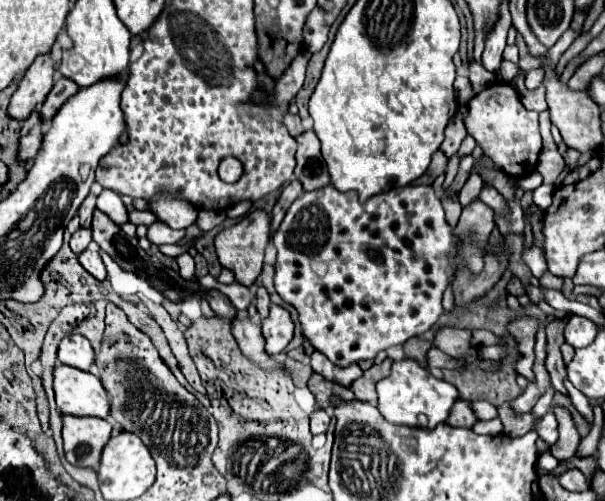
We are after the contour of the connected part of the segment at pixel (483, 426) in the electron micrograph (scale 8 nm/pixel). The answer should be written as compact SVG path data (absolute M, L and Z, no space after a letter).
M494 418L494 420L488 420L488 422L476 422L472 426L472 430L476 434L490 434L490 436L496 436L496 434L502 434L502 422L500 418Z

